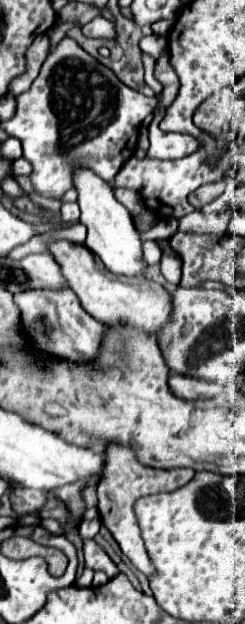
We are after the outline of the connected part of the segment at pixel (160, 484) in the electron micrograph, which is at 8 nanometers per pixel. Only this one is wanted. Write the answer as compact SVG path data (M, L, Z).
M112 444L106 452L106 466L104 466L104 478L98 484L98 508L100 508L100 518L104 522L104 526L112 532L112 536L116 538L116 542L120 544L120 550L130 558L130 562L148 578L152 578L156 574L148 552L144 548L144 540L140 538L140 528L136 522L136 514L134 514L134 502L142 496L148 494L160 494L160 492L174 492L178 488L182 488L184 484L190 482L190 478L194 476L194 470L186 470L186 468L178 468L178 470L156 470L156 468L146 468L142 466L134 452L130 448L124 446L116 446Z

